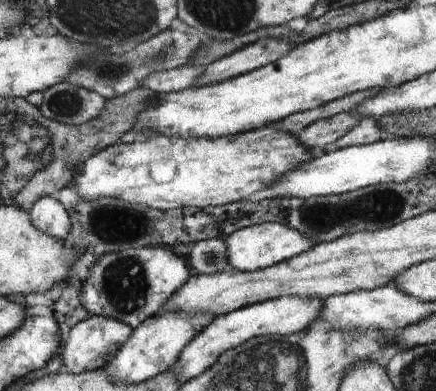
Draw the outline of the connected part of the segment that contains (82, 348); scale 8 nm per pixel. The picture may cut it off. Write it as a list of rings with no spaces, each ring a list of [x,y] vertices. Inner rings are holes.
[[[91,315],[87,320],[71,328],[67,340],[62,343],[61,360],[65,368],[75,374],[105,368],[105,364],[117,354],[117,350],[125,344],[125,340],[133,334],[133,331],[131,326],[118,320]]]

